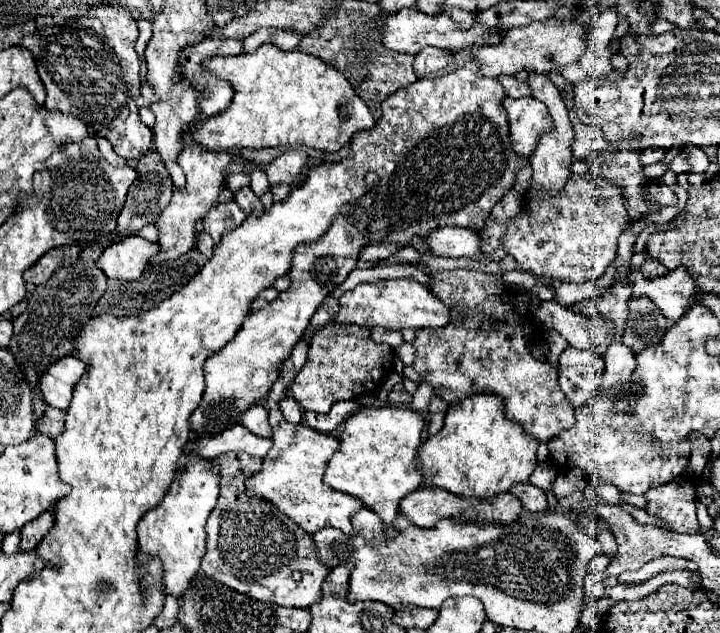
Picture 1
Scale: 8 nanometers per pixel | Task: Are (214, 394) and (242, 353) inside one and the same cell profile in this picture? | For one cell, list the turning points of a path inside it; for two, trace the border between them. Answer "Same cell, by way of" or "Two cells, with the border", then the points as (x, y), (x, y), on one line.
Same cell, by way of (226, 373)

